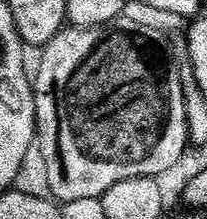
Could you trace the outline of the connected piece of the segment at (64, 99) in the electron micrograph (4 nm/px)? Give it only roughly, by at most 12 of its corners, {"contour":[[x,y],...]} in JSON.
{"contour":[[67,27],[33,78],[53,196],[101,199],[188,148],[171,42]]}

